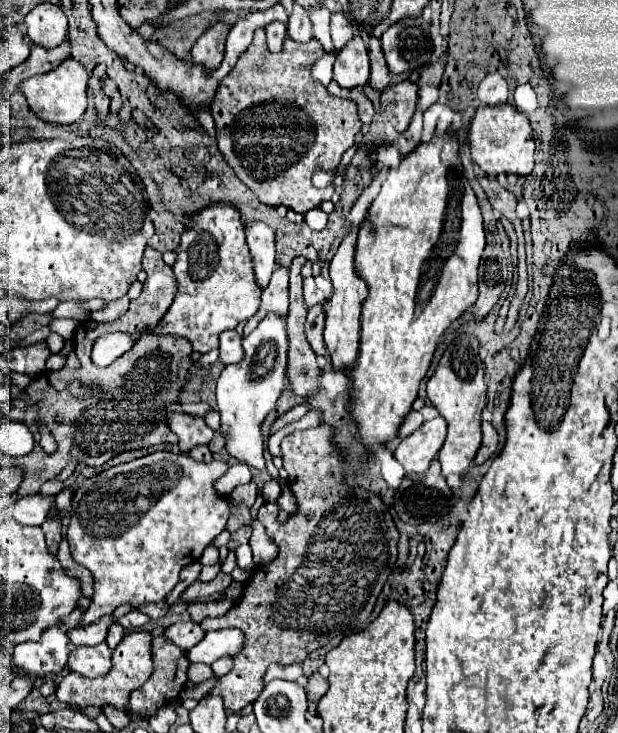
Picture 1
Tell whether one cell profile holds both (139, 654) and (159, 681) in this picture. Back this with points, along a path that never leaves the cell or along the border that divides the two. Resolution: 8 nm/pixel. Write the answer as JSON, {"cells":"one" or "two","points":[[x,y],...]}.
{"cells":"two","points":[[124,711],[130,694],[134,690],[140,689],[152,675],[151,645],[152,640],[155,638]]}

